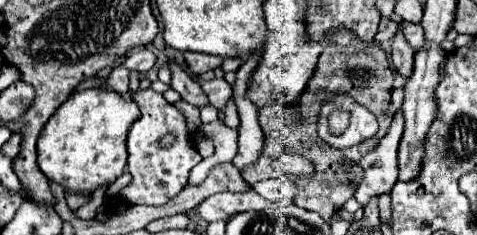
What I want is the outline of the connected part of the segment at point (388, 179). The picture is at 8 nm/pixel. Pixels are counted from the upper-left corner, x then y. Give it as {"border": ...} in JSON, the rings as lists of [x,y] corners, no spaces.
{"border":[[[395,112],[395,120],[387,132],[387,136],[381,140],[381,144],[375,148],[375,166],[363,164],[365,178],[355,194],[355,198],[365,206],[369,198],[389,194],[391,188],[397,182],[397,148],[403,134],[403,112]]]}

